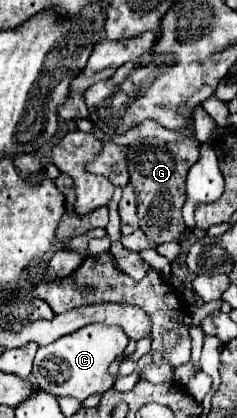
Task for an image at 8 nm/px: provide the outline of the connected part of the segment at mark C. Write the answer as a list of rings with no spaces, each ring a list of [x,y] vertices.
[[[90,324],[78,332],[66,334],[48,346],[40,346],[34,358],[32,376],[36,384],[52,396],[72,396],[86,400],[88,396],[104,394],[114,386],[114,376],[108,372],[108,366],[124,354],[130,338],[120,326]]]

